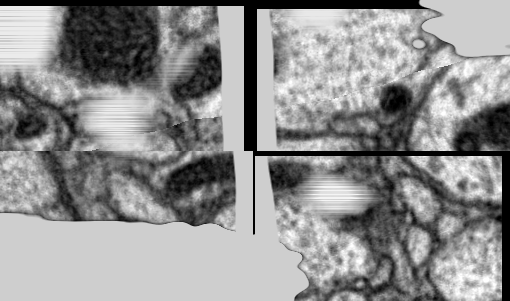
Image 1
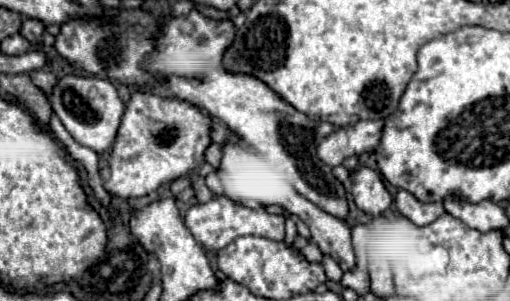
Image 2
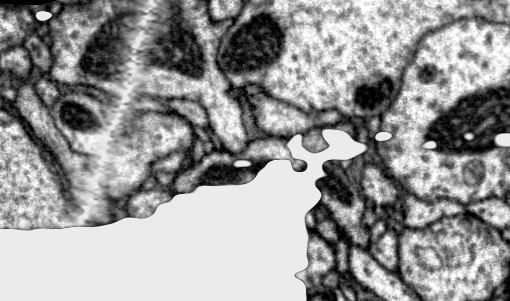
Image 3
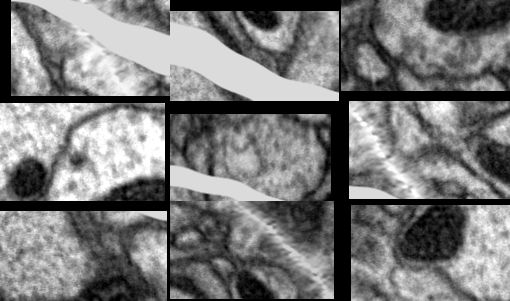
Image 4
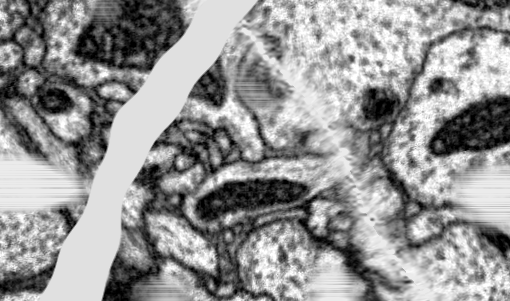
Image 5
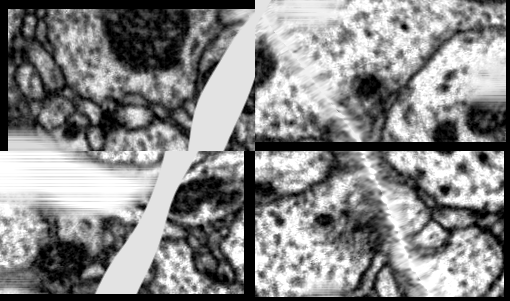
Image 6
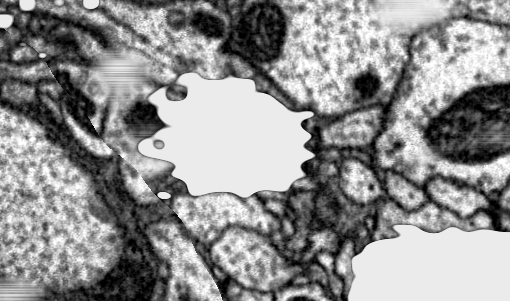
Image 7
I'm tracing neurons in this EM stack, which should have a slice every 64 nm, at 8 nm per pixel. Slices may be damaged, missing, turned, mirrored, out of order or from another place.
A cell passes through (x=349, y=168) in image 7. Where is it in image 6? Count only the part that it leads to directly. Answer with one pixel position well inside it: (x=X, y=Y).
(x=408, y=216)

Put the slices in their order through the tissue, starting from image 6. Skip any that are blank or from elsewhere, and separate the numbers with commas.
6, 1, 5, 3, 4, 2, 7

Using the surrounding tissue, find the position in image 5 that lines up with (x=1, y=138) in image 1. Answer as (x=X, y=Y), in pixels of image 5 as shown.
(x=21, y=115)

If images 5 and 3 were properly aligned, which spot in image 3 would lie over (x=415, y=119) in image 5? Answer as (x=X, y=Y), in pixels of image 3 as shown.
(x=407, y=109)

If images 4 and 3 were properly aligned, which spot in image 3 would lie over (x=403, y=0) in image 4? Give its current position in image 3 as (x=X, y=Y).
(x=407, y=122)

